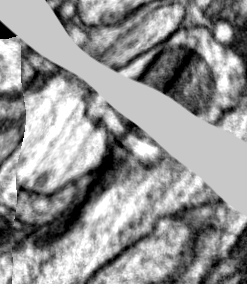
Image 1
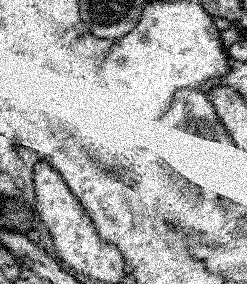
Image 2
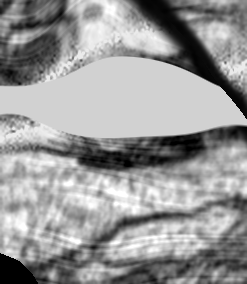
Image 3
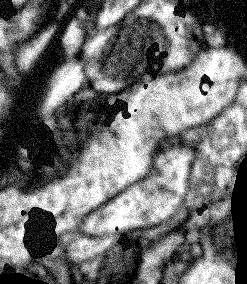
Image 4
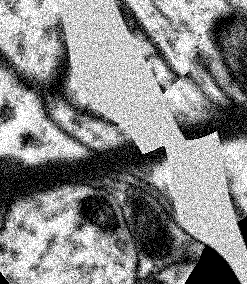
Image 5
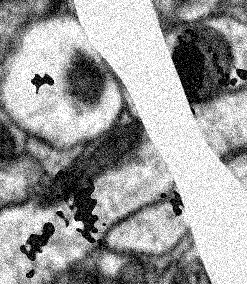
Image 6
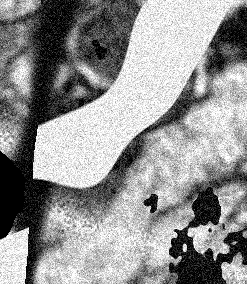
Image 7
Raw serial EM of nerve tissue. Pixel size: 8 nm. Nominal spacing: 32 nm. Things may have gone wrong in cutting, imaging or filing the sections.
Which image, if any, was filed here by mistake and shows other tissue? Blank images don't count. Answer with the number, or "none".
5

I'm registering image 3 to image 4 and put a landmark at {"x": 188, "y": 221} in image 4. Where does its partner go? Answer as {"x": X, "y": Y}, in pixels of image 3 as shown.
{"x": 205, "y": 271}

